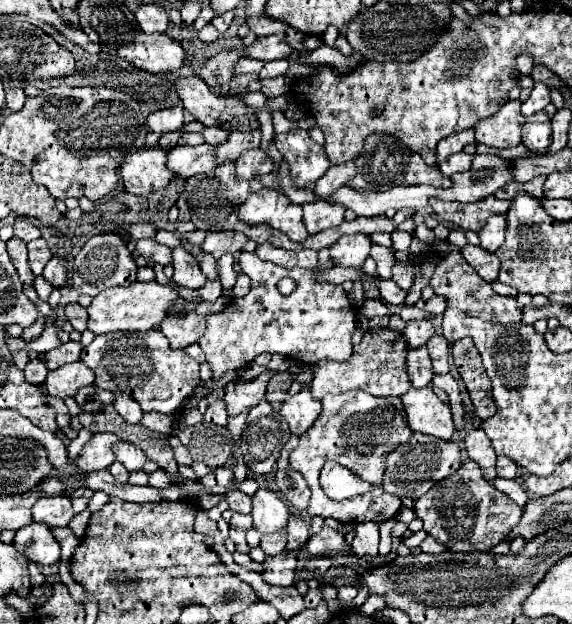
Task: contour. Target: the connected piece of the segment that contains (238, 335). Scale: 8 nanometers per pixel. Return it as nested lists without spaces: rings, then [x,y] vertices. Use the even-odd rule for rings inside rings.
[[[248,251],[240,253],[238,263],[252,279],[248,295],[230,301],[220,313],[206,315],[206,331],[198,339],[214,381],[228,371],[238,371],[252,363],[260,353],[278,353],[306,365],[314,365],[320,359],[346,361],[352,355],[350,337],[356,331],[356,311],[342,285],[318,283],[312,279],[314,271],[284,269]],[[282,277],[292,277],[298,283],[296,291],[288,297],[278,291]]]

